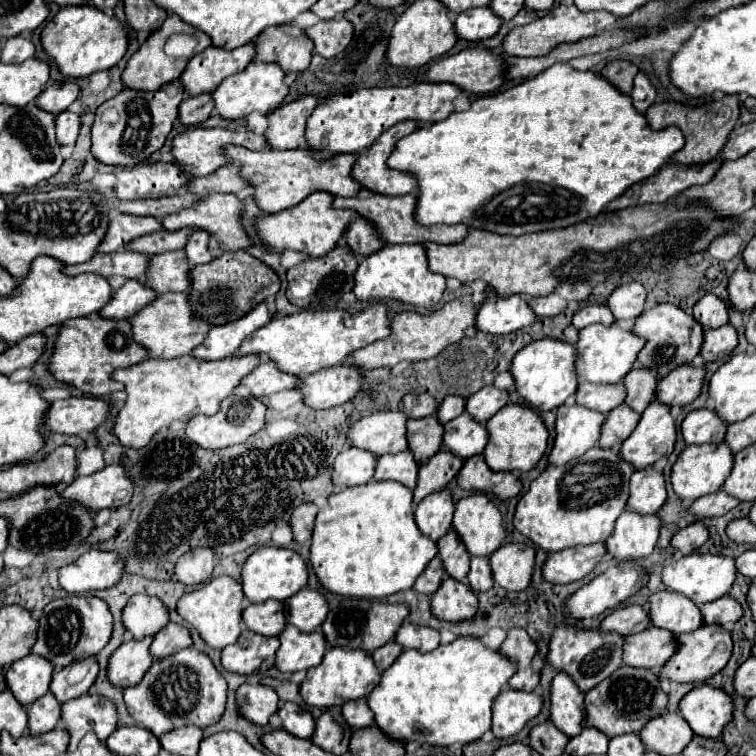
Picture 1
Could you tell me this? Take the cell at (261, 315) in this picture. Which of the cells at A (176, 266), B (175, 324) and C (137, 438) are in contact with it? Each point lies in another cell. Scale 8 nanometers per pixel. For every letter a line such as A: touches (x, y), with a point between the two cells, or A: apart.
A: apart
B: touches (202, 340)
C: touches (210, 360)

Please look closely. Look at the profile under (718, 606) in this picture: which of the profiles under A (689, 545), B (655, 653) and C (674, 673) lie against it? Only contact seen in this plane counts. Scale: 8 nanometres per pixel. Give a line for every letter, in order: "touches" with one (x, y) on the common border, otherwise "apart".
A: apart
B: apart
C: touches (716, 623)

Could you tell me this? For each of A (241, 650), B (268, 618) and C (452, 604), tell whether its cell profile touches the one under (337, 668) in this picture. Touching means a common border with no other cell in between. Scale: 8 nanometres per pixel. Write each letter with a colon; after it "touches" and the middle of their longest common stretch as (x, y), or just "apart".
A: apart
B: apart
C: apart

